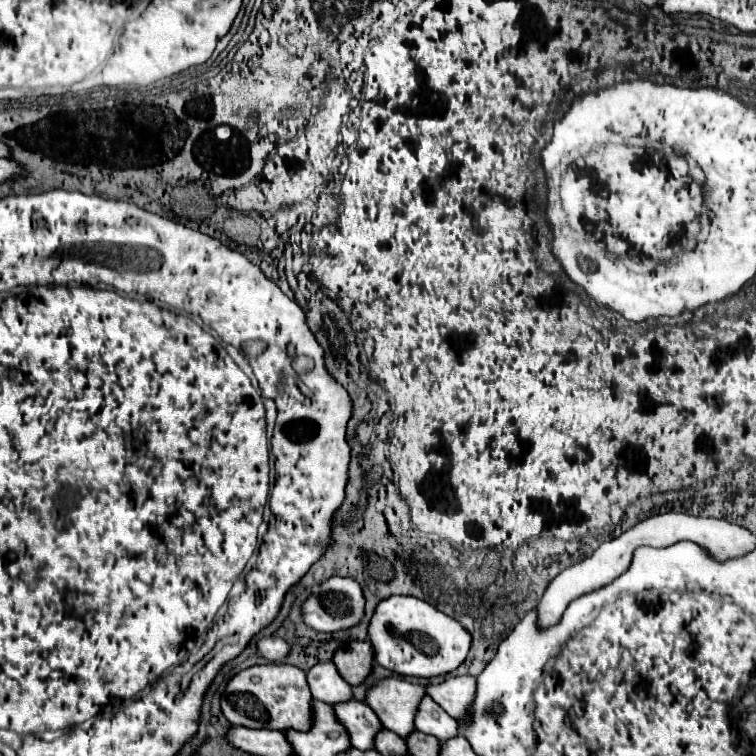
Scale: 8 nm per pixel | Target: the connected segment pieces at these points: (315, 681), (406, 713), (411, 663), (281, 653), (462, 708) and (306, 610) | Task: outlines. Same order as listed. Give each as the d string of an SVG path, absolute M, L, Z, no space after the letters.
M321 662L307 670L307 684L315 700L327 704L343 702L351 698L351 686L335 672L335 664Z
M381 678L367 688L365 702L377 714L383 728L407 736L407 732L415 730L415 704L423 696L425 692L419 684L403 678Z
M389 596L375 606L369 628L373 660L401 676L433 678L455 670L471 646L469 632L451 616L413 596Z
M273 636L261 638L257 642L257 652L271 662L281 662L287 656L287 644L281 638L273 638Z
M461 676L447 680L439 684L427 684L425 692L453 718L463 718L467 714L467 708L475 696L475 678Z
M333 576L319 584L317 594L309 594L309 598L301 606L301 618L305 626L319 632L337 632L355 626L363 616L363 592L361 586L353 578Z

